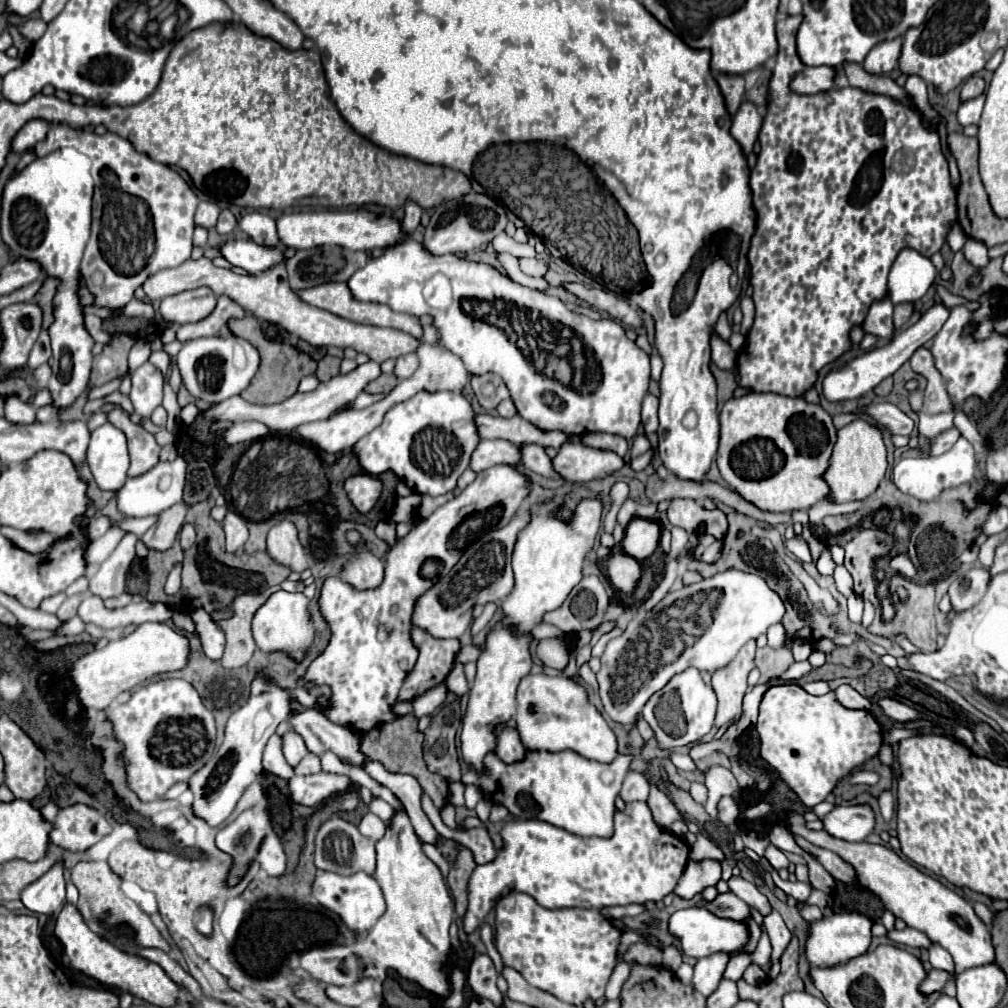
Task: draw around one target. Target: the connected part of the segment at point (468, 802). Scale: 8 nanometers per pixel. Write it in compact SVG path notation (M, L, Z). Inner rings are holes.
M465 785L465 806L473 809L479 803L479 799L483 799L481 791L475 785Z

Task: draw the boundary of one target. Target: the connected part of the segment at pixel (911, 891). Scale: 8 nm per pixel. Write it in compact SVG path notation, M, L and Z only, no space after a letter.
M787 811L783 821L793 835L801 835L809 843L837 853L845 863L849 863L855 869L857 881L865 889L873 891L883 901L885 909L889 909L895 917L903 919L909 927L925 933L931 939L931 943L937 943L943 949L947 949L955 961L955 973L963 973L965 969L987 965L987 963L995 961L995 951L991 945L989 929L975 915L973 907L961 895L957 895L955 891L951 891L943 883L939 883L935 877L921 873L915 865L901 859L891 847L875 845L875 843L867 843L867 841L849 843L849 841L829 835L825 829L821 829L821 831L807 829L803 815L799 815L795 811Z

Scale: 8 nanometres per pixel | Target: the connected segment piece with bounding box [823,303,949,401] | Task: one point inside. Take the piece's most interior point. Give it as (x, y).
(863, 374)

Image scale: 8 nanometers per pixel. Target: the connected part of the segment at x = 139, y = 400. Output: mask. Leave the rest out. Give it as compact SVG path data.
M145 363L131 373L131 381L133 387L129 399L135 407L135 413L139 413L141 417L151 417L151 413L161 405L163 399L163 375L157 367Z

